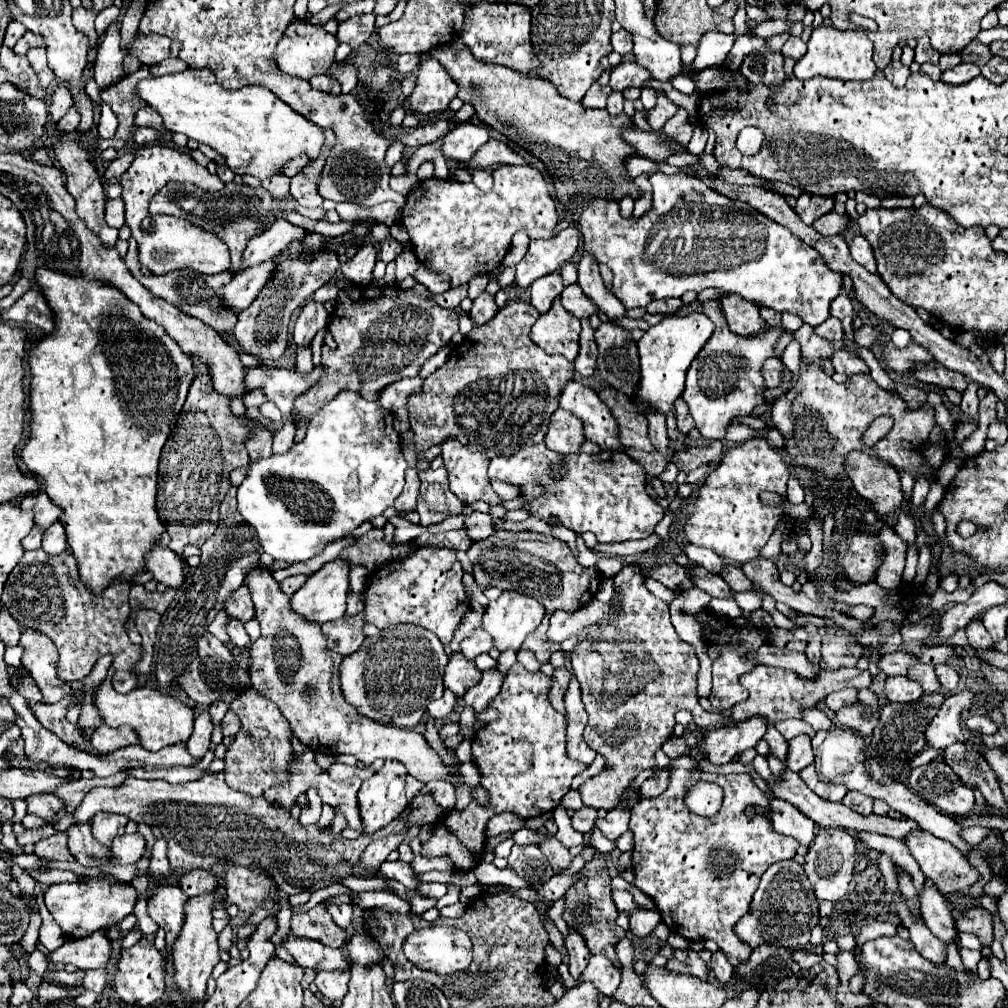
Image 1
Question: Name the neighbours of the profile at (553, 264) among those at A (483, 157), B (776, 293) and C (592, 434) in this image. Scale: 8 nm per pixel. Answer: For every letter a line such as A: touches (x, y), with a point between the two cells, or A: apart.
A: apart
B: touches (580, 227)
C: apart

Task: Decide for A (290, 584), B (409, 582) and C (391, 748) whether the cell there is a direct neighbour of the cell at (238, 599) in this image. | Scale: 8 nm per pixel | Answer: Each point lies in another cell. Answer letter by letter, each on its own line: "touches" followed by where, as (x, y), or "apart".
A: apart
B: apart
C: touches (251, 598)

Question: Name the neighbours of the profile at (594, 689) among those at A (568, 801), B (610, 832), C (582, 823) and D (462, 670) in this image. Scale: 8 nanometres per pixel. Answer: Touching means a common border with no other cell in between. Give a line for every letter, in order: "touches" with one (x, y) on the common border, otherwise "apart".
A: touches (581, 797)
B: touches (615, 806)
C: touches (590, 806)
D: apart

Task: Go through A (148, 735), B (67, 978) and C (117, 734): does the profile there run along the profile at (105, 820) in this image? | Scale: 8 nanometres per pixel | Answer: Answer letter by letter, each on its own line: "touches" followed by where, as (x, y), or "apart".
A: apart
B: apart
C: apart

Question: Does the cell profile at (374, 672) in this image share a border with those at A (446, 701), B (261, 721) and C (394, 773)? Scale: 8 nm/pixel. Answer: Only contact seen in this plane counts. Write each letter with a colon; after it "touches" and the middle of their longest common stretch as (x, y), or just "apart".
A: touches (433, 700)
B: apart
C: apart

